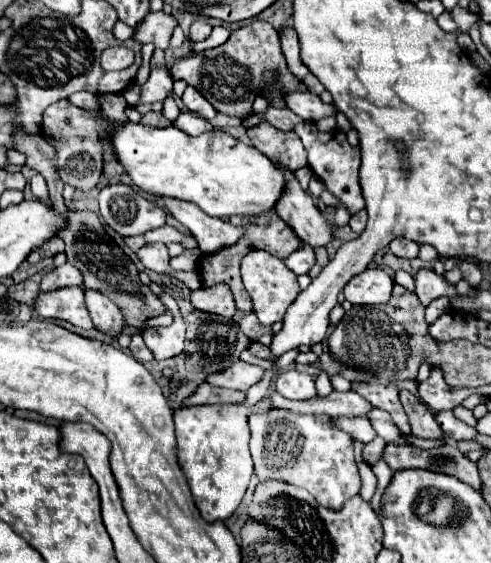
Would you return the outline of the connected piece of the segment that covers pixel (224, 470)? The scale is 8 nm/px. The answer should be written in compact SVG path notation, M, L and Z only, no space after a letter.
M291 350L289 354L279 356L273 362L271 370L265 370L263 380L259 380L249 392L251 398L245 404L213 404L213 406L185 406L173 412L175 420L175 436L177 436L177 450L179 450L179 464L185 472L189 482L191 494L201 516L207 522L225 520L229 518L243 500L243 494L253 476L253 460L249 454L249 424L247 416L257 406L259 400L267 394L273 378L277 372L287 370L299 350Z

